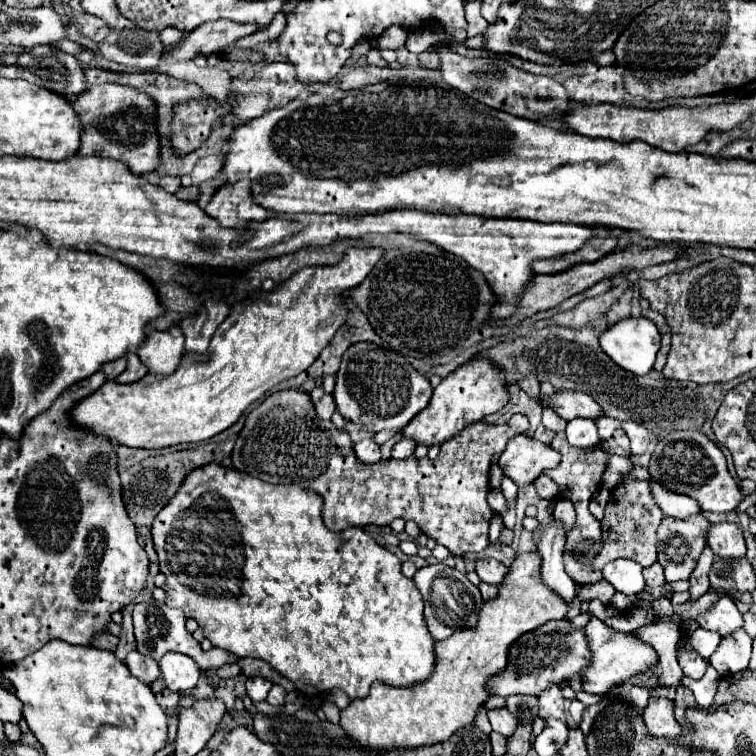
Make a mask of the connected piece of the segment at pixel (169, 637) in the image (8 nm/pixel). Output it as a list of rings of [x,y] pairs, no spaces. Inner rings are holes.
[[[145,601],[145,603],[137,603],[133,609],[133,625],[135,625],[135,639],[137,639],[137,651],[141,655],[147,655],[155,661],[159,661],[165,653],[175,651],[175,653],[185,653],[189,657],[193,657],[199,667],[205,669],[217,669],[223,663],[231,661],[231,653],[223,651],[223,649],[213,649],[213,651],[203,651],[201,643],[195,641],[195,637],[187,631],[185,627],[185,615],[179,609],[171,609],[167,607],[163,601]]]

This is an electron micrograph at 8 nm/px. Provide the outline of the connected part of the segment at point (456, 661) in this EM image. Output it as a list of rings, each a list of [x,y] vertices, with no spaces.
[[[535,553],[517,555],[509,567],[509,573],[507,573],[503,585],[499,587],[497,599],[493,599],[481,607],[477,627],[471,631],[459,631],[459,633],[451,635],[449,639],[437,643],[435,653],[437,653],[439,663],[437,663],[435,675],[431,679],[427,679],[427,683],[419,683],[419,687],[409,687],[409,689],[373,683],[367,697],[355,699],[349,703],[349,707],[341,709],[339,725],[345,731],[345,735],[351,741],[359,743],[363,751],[383,753],[383,751],[391,751],[391,749],[417,749],[417,747],[435,745],[439,741],[447,741],[455,731],[471,725],[475,719],[477,707],[481,707],[487,701],[487,693],[485,693],[487,677],[503,671],[503,667],[507,665],[507,647],[519,635],[523,635],[523,629],[535,629],[549,619],[563,619],[567,615],[567,605],[559,599],[559,595],[551,595],[551,591],[547,591],[547,587],[543,587],[539,575],[541,575],[541,557],[539,555],[535,555]]]

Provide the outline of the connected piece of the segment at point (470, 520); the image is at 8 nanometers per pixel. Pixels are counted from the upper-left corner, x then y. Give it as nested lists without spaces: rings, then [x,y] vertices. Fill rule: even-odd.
[[[285,389],[269,395],[259,407],[255,407],[241,429],[235,449],[233,449],[233,467],[241,473],[259,477],[267,483],[295,483],[303,489],[311,489],[323,499],[323,523],[331,531],[343,531],[351,525],[363,527],[367,523],[373,525],[389,525],[393,519],[403,517],[405,521],[415,521],[419,529],[433,537],[439,545],[445,545],[453,555],[463,555],[469,551],[483,551],[489,545],[489,519],[493,509],[487,503],[489,493],[489,469],[493,465],[493,455],[501,453],[507,441],[519,433],[529,431],[529,419],[523,413],[515,413],[505,425],[489,425],[475,423],[459,435],[459,439],[451,439],[451,443],[443,443],[437,459],[415,459],[407,457],[401,461],[387,459],[375,465],[363,465],[355,459],[351,439],[347,431],[339,431],[331,421],[319,421],[315,415],[309,393],[301,389]]]

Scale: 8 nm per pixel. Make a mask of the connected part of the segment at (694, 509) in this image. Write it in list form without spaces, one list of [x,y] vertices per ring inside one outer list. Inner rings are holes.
[[[651,481],[651,487],[653,487],[655,501],[659,501],[661,509],[665,511],[665,515],[687,519],[691,515],[699,515],[701,513],[701,507],[699,507],[699,503],[695,499],[691,499],[687,495],[673,493],[673,491],[661,487],[659,483],[653,483],[653,481]]]

